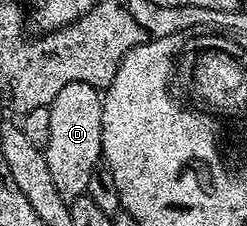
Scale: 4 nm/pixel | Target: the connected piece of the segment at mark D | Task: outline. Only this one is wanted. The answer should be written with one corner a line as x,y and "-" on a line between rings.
68,82
49,106
50,129
44,146
48,171
67,202
87,195
89,176
102,160
102,92
84,82

